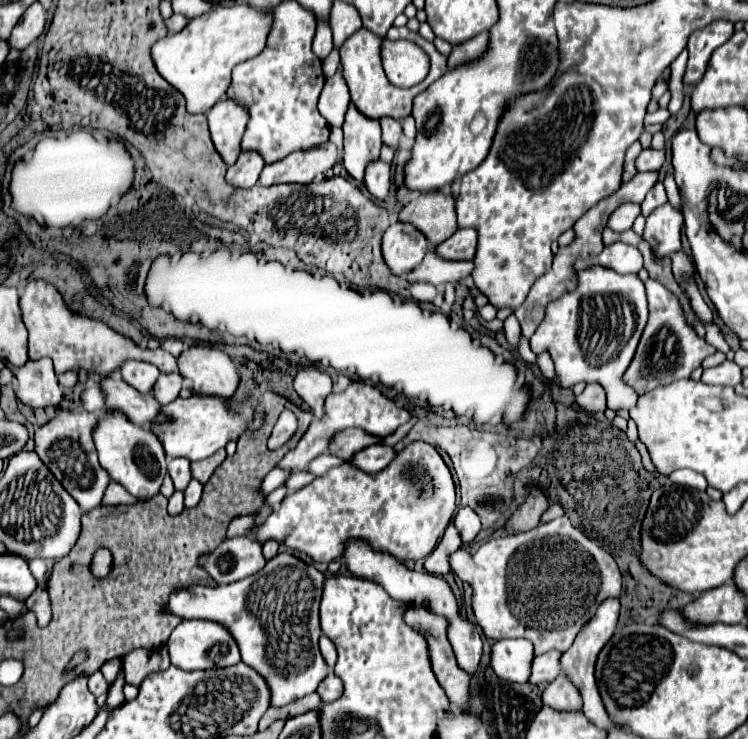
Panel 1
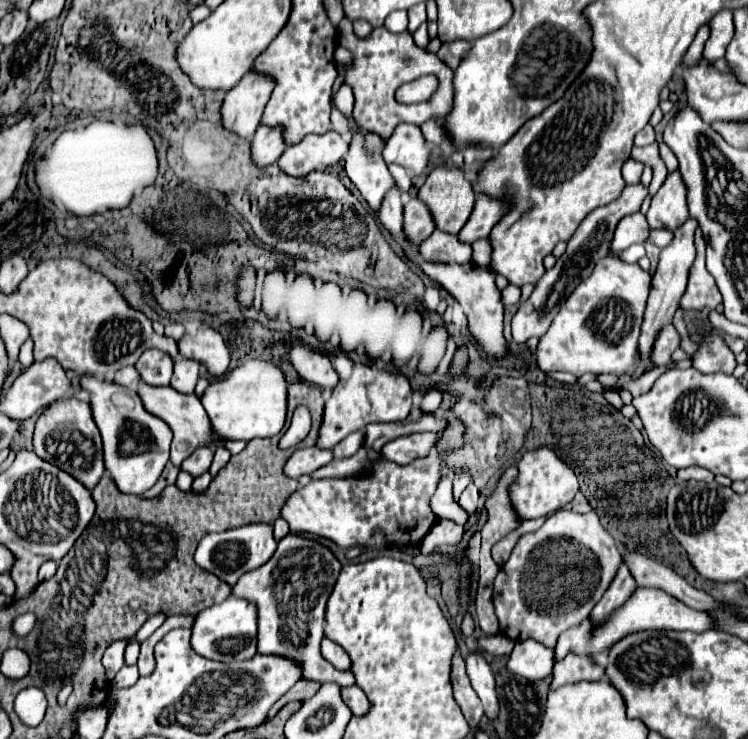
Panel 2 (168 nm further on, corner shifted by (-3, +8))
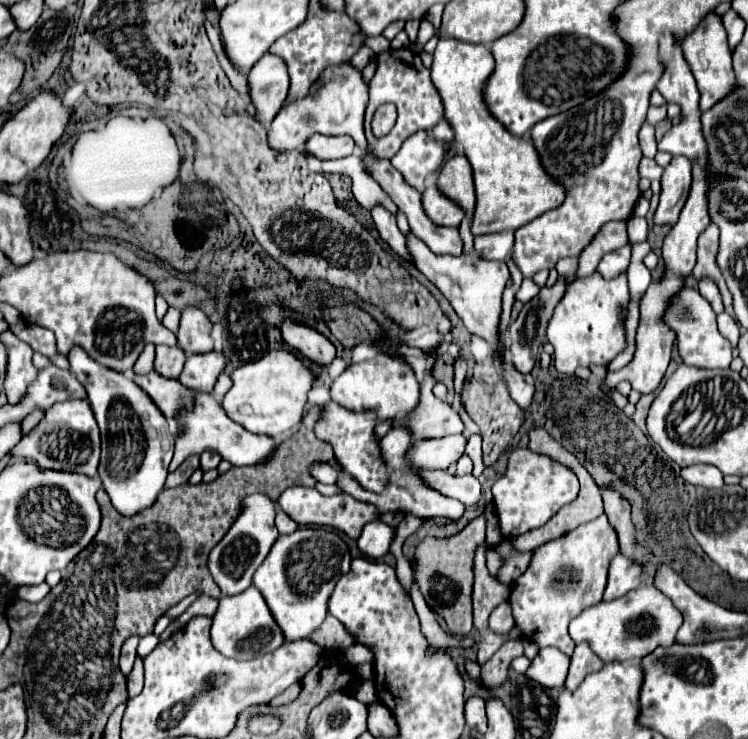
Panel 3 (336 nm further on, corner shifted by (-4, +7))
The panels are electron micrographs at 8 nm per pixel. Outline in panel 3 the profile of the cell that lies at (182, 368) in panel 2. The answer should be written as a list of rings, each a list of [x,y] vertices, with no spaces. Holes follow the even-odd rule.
[[[222,352],[188,356],[178,380],[182,386],[188,386],[194,392],[212,392],[218,374],[224,370],[224,364],[226,360]]]

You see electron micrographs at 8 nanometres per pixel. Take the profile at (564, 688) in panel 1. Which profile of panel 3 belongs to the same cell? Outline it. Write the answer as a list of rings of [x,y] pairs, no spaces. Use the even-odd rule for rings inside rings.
[[[578,644],[574,648],[574,654],[570,656],[570,668],[568,668],[564,688],[566,690],[576,690],[586,674],[598,672],[602,668],[604,668],[604,662],[600,662],[600,658],[596,658],[596,654],[592,654],[592,650],[588,650],[588,646]]]

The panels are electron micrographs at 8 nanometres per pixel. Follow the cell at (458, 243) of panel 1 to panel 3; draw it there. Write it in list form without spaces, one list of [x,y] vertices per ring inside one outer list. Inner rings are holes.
[[[448,38],[444,42],[438,40],[432,62],[432,82],[444,98],[444,114],[454,128],[456,142],[464,148],[474,170],[474,236],[516,230],[536,216],[560,206],[560,200],[564,200],[564,188],[544,174],[532,140],[514,138],[488,114],[482,100],[482,88],[484,78],[488,78],[492,70],[494,58],[486,46],[464,46],[464,42],[448,42]]]

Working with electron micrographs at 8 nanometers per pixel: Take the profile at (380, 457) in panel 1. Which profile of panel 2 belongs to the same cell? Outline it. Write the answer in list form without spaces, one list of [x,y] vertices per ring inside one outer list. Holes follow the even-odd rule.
[[[413,433],[413,435],[405,435],[399,439],[389,441],[383,449],[381,455],[387,461],[399,463],[399,465],[409,465],[411,461],[419,459],[419,457],[427,457],[427,453],[431,453],[431,449],[437,445],[439,435],[437,433]]]

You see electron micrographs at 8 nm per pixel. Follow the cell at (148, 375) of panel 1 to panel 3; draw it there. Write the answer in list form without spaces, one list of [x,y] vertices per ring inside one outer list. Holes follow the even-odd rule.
[[[156,346],[154,370],[164,378],[178,378],[182,366],[186,362],[186,354],[178,346]]]

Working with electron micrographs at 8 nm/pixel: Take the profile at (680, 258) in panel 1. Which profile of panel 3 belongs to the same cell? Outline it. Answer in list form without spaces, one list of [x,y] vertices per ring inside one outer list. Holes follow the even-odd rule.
[[[710,224],[698,238],[698,264],[694,270],[694,278],[696,278],[696,282],[700,282],[704,278],[714,280],[720,290],[720,296],[724,300],[726,312],[732,312],[732,296],[716,266],[716,244],[718,244],[718,228],[714,224]]]

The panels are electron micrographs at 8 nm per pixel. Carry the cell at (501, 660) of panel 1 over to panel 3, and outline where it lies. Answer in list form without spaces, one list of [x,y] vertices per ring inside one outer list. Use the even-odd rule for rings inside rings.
[[[540,648],[536,658],[526,670],[526,676],[542,686],[554,688],[562,686],[568,672],[568,656],[556,648]]]

